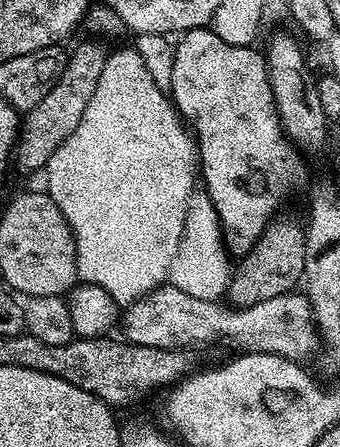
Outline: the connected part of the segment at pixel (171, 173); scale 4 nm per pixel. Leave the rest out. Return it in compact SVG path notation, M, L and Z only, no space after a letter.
M135 46L120 47L116 52L112 51L107 56L105 68L102 75L98 77L98 85L90 96L89 104L86 105L82 119L78 122L77 128L64 141L57 150L49 157L46 166L48 173L48 187L46 193L62 209L62 217L72 230L72 236L76 242L76 270L79 278L85 283L93 283L106 293L114 297L118 305L133 304L136 299L143 298L148 292L156 290L168 279L168 266L172 264L172 258L176 256L176 250L180 244L180 238L184 232L184 218L188 212L188 201L194 194L192 181L198 175L198 147L190 134L189 128L182 122L171 98L158 85L150 72L143 64L142 57L137 53Z

